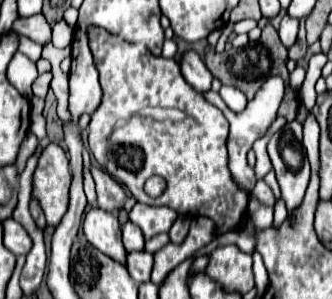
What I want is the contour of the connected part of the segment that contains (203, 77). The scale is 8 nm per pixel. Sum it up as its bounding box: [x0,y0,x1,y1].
[179,50,213,92]

